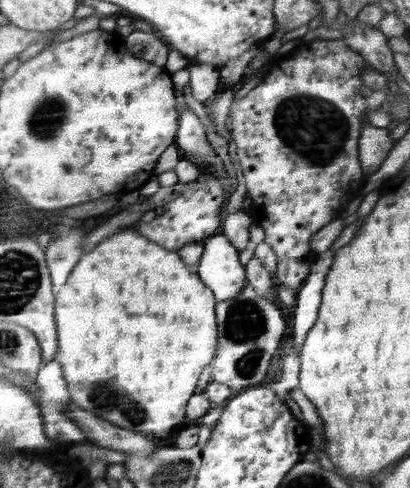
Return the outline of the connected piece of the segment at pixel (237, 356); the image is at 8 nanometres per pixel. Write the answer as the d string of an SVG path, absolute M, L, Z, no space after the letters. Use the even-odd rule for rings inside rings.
M248 282L237 297L218 304L219 354L211 366L211 380L243 391L263 384L269 362L279 348L285 332L281 310L263 298Z

